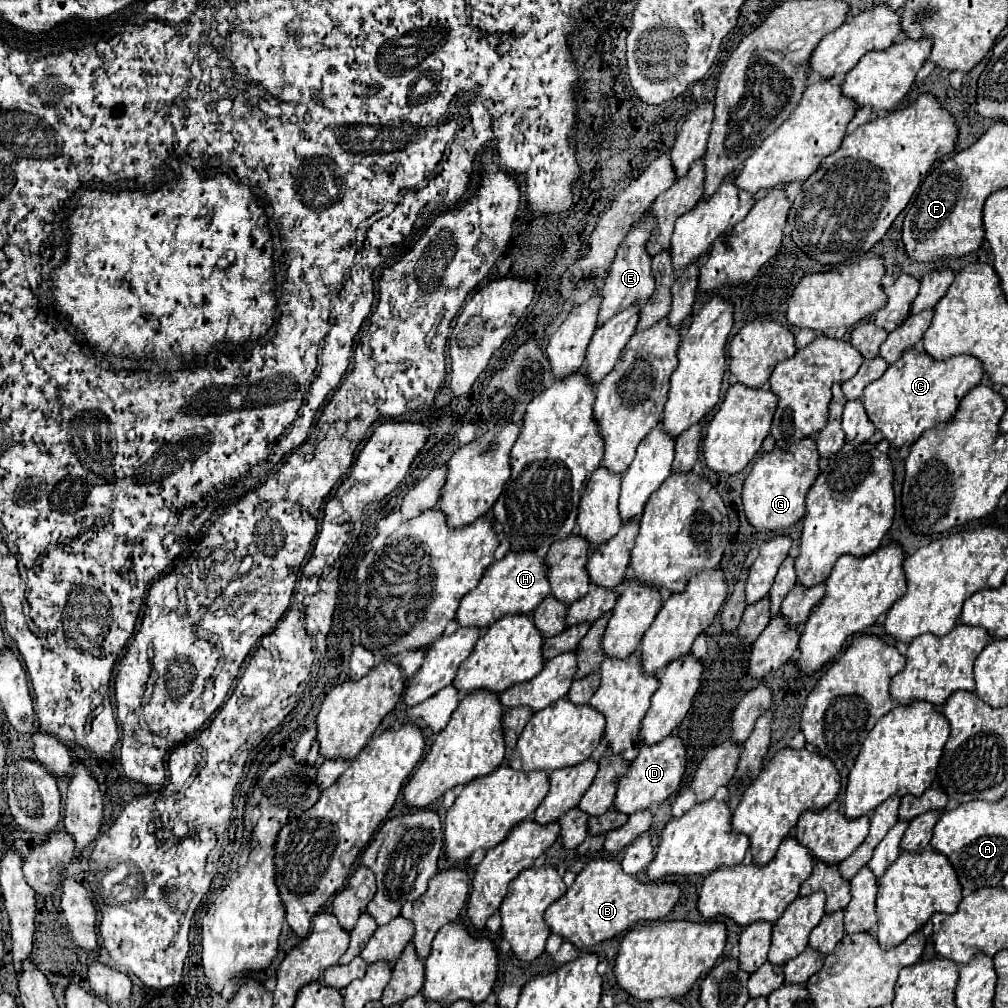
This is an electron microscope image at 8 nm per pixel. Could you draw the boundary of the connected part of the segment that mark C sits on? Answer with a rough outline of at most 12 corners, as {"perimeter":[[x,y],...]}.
{"perimeter":[[913,346],[865,388],[893,446],[947,422],[981,382],[975,356]]}

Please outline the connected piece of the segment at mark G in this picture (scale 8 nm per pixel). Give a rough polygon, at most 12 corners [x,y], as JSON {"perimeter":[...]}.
{"perimeter":[[813,438],[763,452],[743,484],[757,530],[805,514],[819,476]]}

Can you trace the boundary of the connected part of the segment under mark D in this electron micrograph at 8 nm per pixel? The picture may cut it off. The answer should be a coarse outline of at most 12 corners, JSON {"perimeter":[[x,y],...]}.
{"perimeter":[[671,734],[641,744],[617,784],[625,814],[661,804],[679,788],[687,750]]}

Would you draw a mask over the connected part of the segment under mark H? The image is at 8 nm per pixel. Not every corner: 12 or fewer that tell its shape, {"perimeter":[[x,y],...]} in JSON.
{"perimeter":[[537,552],[493,562],[457,610],[459,626],[533,612],[551,592]]}

